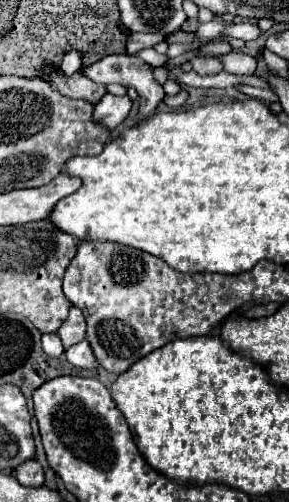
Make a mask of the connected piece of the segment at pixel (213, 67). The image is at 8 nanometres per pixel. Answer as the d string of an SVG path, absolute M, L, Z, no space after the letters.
M201 57L201 59L193 61L193 63L195 63L195 71L201 71L201 75L217 75L223 69L221 61L213 59L213 57L207 57L207 59Z

